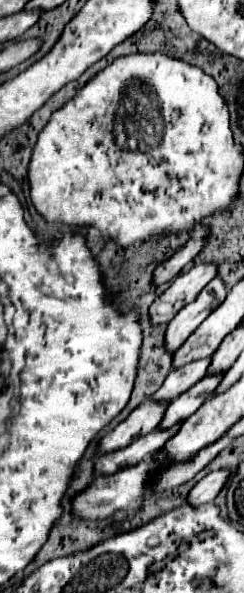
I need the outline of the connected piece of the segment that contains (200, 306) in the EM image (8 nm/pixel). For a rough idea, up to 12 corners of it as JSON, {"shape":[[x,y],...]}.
{"shape":[[212,279],[168,323],[166,349],[176,351],[226,299]]}

